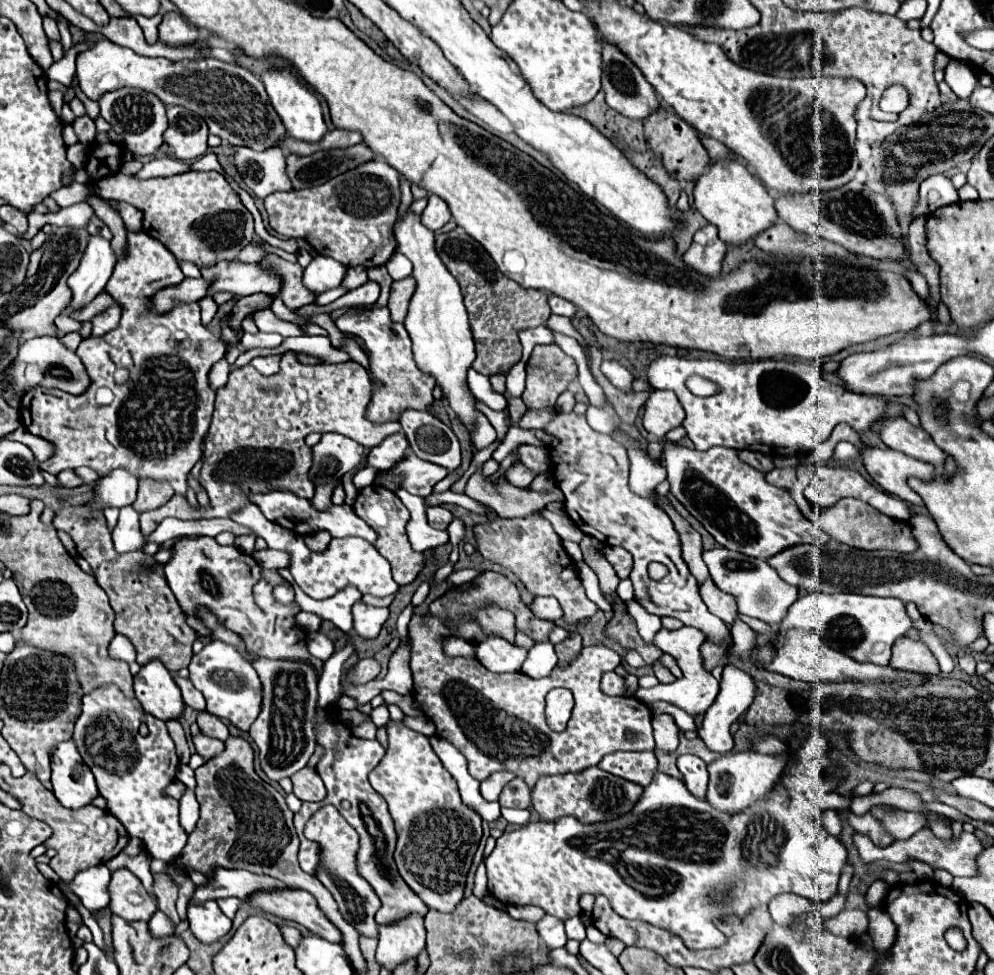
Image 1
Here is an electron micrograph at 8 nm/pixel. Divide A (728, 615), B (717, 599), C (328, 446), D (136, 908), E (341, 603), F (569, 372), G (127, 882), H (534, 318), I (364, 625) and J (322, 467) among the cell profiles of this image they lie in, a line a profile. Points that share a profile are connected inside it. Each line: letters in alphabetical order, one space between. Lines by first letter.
A B
C J
D G
E
F
H
I

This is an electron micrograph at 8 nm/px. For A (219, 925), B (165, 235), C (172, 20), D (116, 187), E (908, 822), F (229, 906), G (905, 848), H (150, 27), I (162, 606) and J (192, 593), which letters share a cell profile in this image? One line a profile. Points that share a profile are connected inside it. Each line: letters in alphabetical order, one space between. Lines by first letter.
A
B D
C
E
F
G
H
I
J

